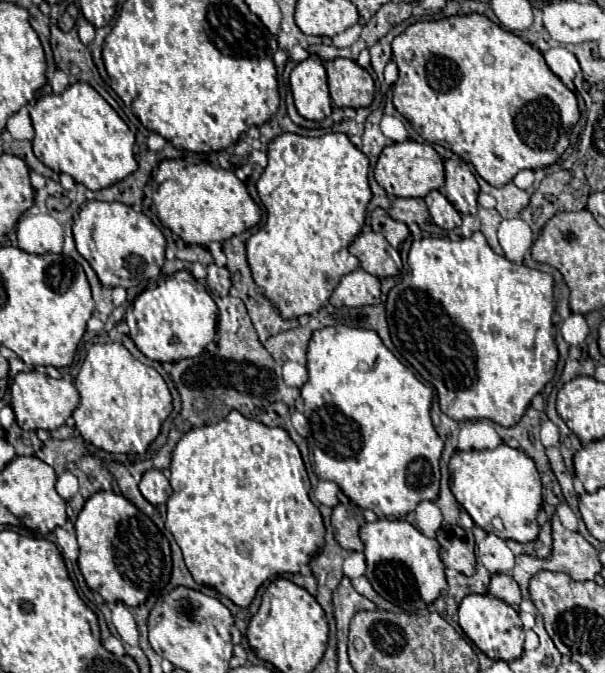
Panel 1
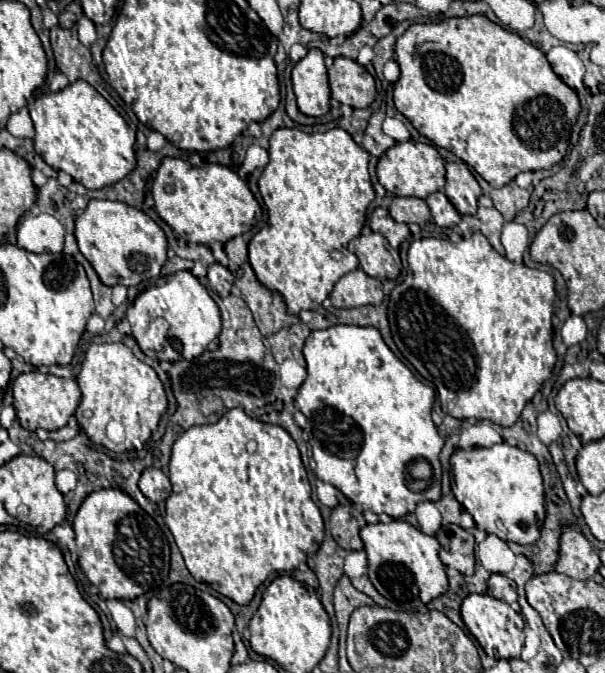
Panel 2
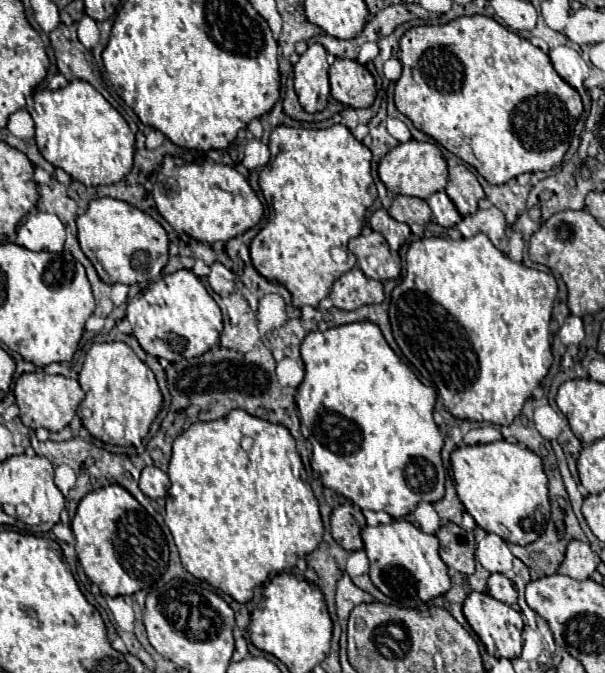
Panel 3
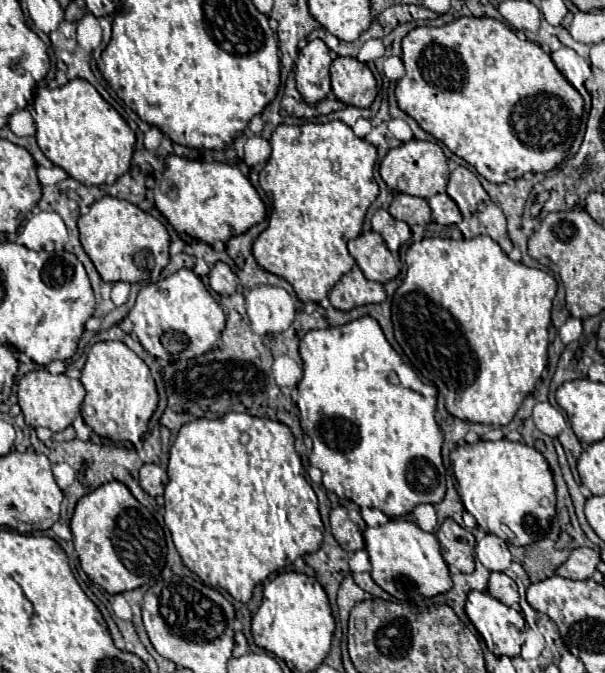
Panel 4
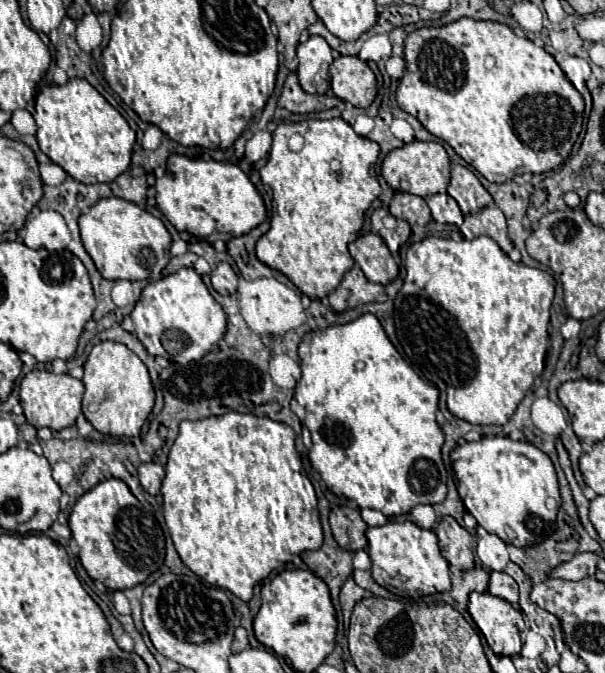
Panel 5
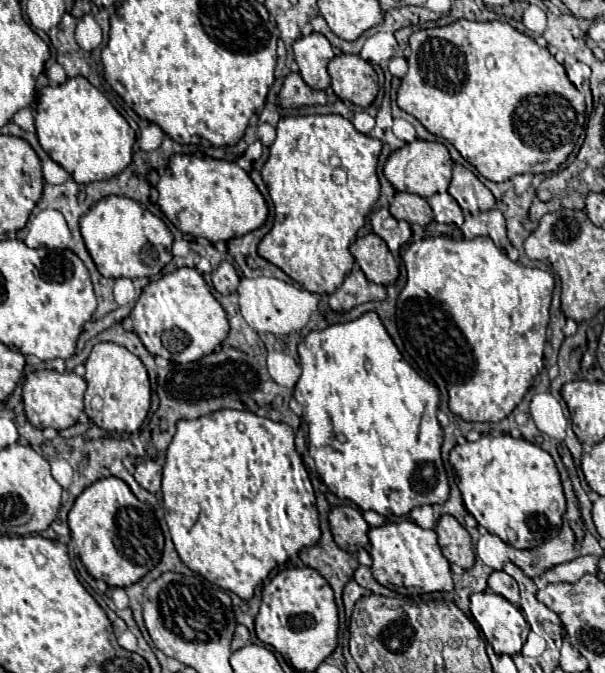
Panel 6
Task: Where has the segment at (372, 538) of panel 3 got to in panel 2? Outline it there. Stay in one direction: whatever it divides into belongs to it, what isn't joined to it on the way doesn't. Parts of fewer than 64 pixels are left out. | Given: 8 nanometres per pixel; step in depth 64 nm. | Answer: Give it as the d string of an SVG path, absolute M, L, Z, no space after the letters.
M392 520L390 524L366 524L360 530L360 538L368 554L370 582L384 598L402 610L414 610L414 596L418 596L422 604L428 604L448 590L446 566L438 558L440 544L434 536L424 534L406 520Z

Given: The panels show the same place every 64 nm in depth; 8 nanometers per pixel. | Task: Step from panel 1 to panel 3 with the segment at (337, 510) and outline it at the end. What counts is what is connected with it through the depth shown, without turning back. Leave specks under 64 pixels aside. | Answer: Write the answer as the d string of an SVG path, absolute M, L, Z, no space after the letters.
M338 506L332 510L332 536L348 552L362 550L362 532L364 518L356 506Z

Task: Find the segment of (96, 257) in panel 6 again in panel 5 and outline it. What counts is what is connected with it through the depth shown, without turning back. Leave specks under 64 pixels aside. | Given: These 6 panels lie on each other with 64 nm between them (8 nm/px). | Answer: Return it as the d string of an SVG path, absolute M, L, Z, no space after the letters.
M102 198L88 214L82 214L80 234L86 252L94 260L98 272L106 280L158 280L164 266L170 260L170 232L164 222L150 212L138 208L134 202L124 198Z

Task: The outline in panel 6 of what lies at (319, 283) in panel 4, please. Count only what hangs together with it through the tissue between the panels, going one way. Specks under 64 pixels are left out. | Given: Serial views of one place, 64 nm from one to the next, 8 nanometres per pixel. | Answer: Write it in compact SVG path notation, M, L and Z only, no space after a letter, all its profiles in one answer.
M340 114L318 116L284 116L276 126L276 140L270 146L270 156L262 168L262 178L274 202L274 226L258 246L260 256L282 268L292 280L316 294L332 294L344 276L352 270L354 258L348 250L356 232L364 226L366 216L380 196L376 174L380 140L360 134L352 122Z

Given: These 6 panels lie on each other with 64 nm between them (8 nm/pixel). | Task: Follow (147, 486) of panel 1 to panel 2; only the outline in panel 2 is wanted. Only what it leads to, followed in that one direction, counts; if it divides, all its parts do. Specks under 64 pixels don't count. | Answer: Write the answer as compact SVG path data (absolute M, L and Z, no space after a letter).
M146 468L142 472L142 478L140 478L140 490L146 498L150 498L152 502L164 502L168 498L168 494L172 492L172 486L170 486L170 480L168 476L160 470L160 468Z

